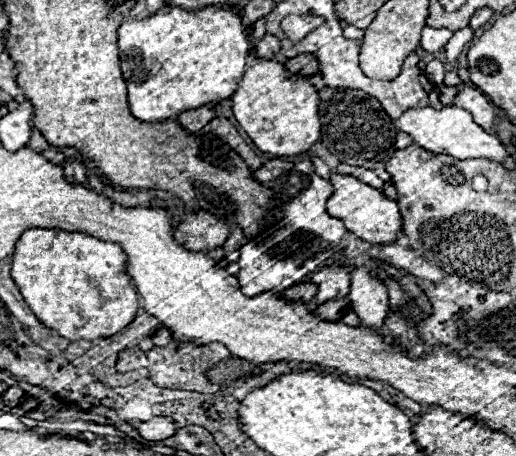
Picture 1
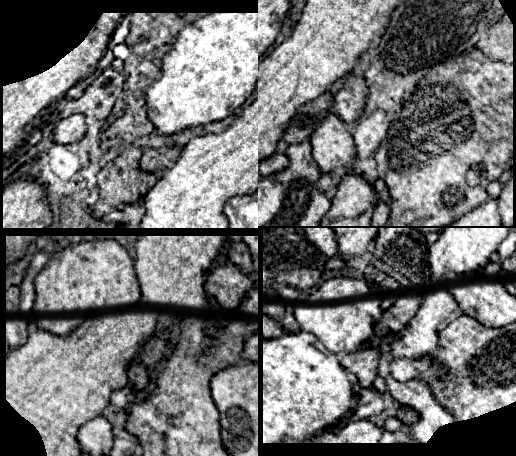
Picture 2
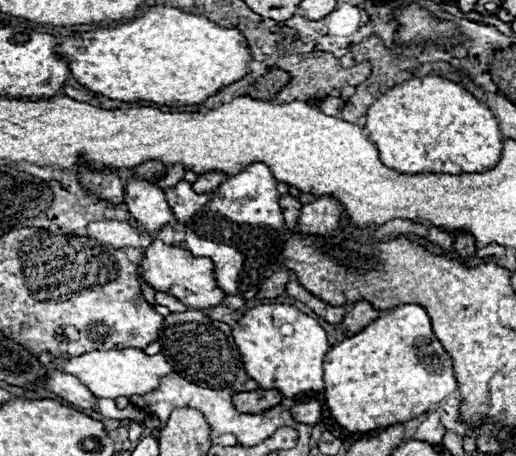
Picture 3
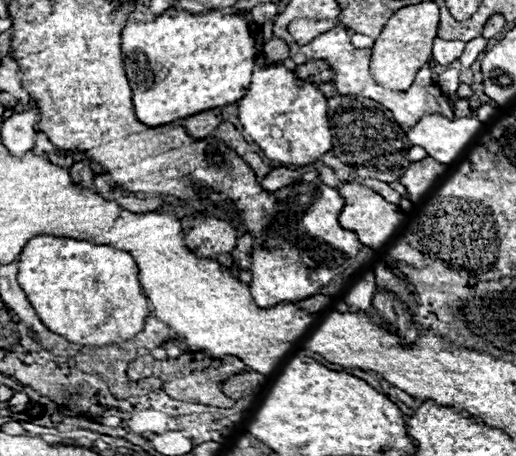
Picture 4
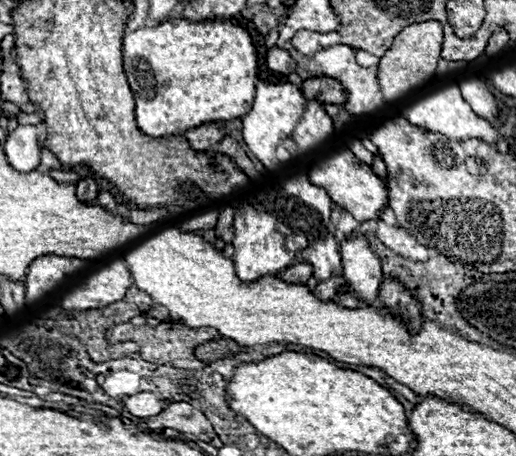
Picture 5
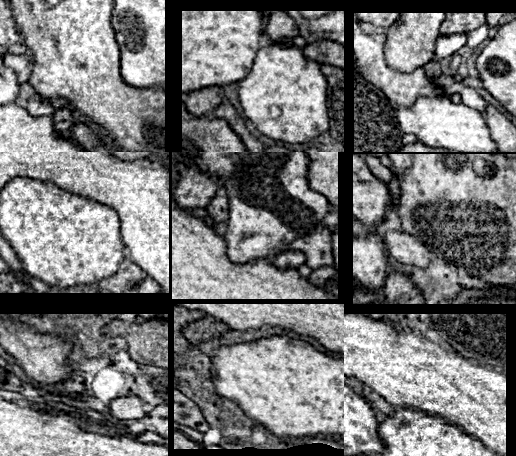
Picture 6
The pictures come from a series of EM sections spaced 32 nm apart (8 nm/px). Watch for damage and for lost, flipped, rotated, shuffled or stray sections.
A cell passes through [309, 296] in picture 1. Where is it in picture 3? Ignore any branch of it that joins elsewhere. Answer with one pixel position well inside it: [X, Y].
[209, 180]

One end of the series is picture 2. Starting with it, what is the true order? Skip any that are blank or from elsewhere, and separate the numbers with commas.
2, 6, 3, 5, 4, 1

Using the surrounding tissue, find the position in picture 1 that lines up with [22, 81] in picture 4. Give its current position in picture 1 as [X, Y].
[18, 78]

